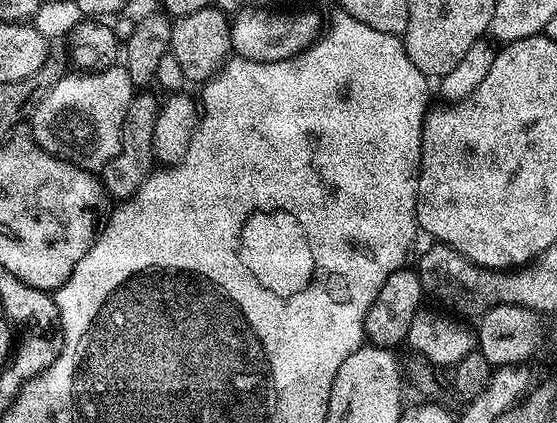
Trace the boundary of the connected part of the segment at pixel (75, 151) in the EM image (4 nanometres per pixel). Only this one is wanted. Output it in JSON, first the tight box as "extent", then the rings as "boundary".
{"extent":[29,66,137,174],"boundary":[[[123,66],[75,75],[79,76],[66,74],[59,82],[50,85],[43,92],[47,93],[40,98],[39,105],[35,104],[30,109],[29,136],[38,148],[50,156],[67,160],[73,166],[95,174],[117,154],[125,110],[129,110],[129,102],[136,95],[137,88],[131,83],[126,67]]]}

